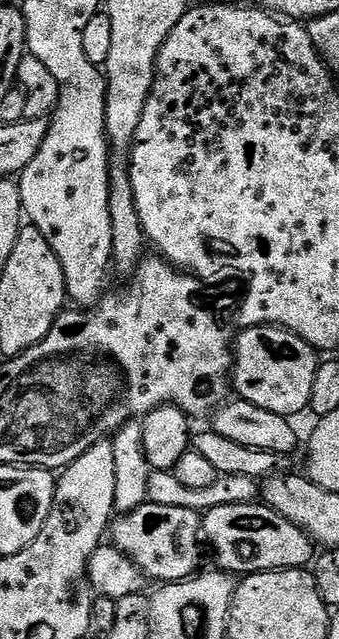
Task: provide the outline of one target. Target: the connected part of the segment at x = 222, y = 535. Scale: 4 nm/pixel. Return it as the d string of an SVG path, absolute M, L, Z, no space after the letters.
M257 501L212 508L201 519L205 541L210 541L218 561L217 569L231 576L259 574L265 570L301 570L311 565L316 554L310 535L284 520L271 506Z

